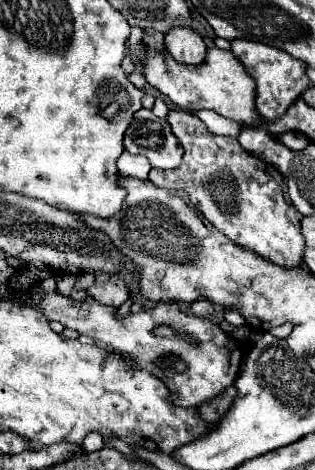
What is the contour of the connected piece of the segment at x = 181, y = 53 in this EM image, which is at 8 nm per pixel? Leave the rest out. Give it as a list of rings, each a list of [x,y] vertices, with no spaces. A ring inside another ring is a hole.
[[[171,28],[165,34],[165,48],[167,52],[183,64],[201,64],[205,58],[205,42],[193,28]]]

